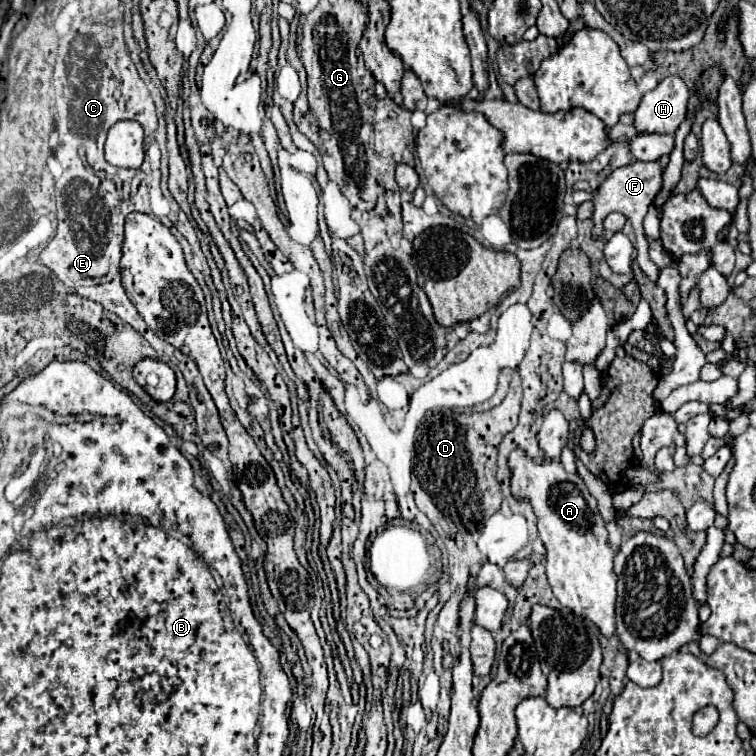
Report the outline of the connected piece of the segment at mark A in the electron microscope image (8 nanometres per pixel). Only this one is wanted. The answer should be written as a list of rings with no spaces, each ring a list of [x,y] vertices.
[[[512,451],[512,493],[526,497],[538,517],[538,533],[546,547],[546,575],[556,599],[575,616],[590,619],[604,637],[616,633],[614,605],[616,605],[616,551],[608,543],[606,523],[598,511],[596,499],[590,495],[582,477],[564,471],[562,463],[546,461],[536,465],[524,451]]]

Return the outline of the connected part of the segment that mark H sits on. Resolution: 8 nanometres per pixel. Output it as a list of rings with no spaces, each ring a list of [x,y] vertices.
[[[678,75],[662,79],[656,89],[644,93],[636,109],[636,129],[648,133],[674,135],[678,125],[686,119],[690,89]]]

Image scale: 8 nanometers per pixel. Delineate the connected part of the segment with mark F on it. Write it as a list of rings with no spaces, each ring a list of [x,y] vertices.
[[[634,161],[630,165],[624,165],[624,167],[618,167],[596,191],[596,199],[594,199],[594,235],[602,235],[602,227],[600,223],[604,221],[604,215],[612,213],[612,211],[618,211],[622,215],[638,215],[638,229],[642,227],[642,219],[648,211],[648,205],[654,201],[654,197],[658,195],[658,191],[662,189],[662,167],[658,161]]]

